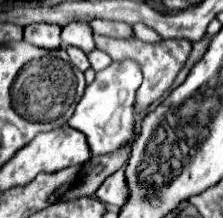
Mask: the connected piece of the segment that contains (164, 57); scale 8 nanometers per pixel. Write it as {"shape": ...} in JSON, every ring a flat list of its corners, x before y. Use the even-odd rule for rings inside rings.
{"shape":[[94,35,94,39,96,39,96,47,100,51,108,53,114,61,120,61,124,57,132,57,142,65,144,83,136,91,136,107,138,107,138,111,152,107,154,103,158,103,166,95,166,91,172,87,174,79,178,77,178,73,186,65,188,55,192,51,192,43,184,43,184,39,164,39,162,43,156,43,156,45,146,45,140,39,122,41,122,39,112,39,112,37,102,37,102,35]]}

